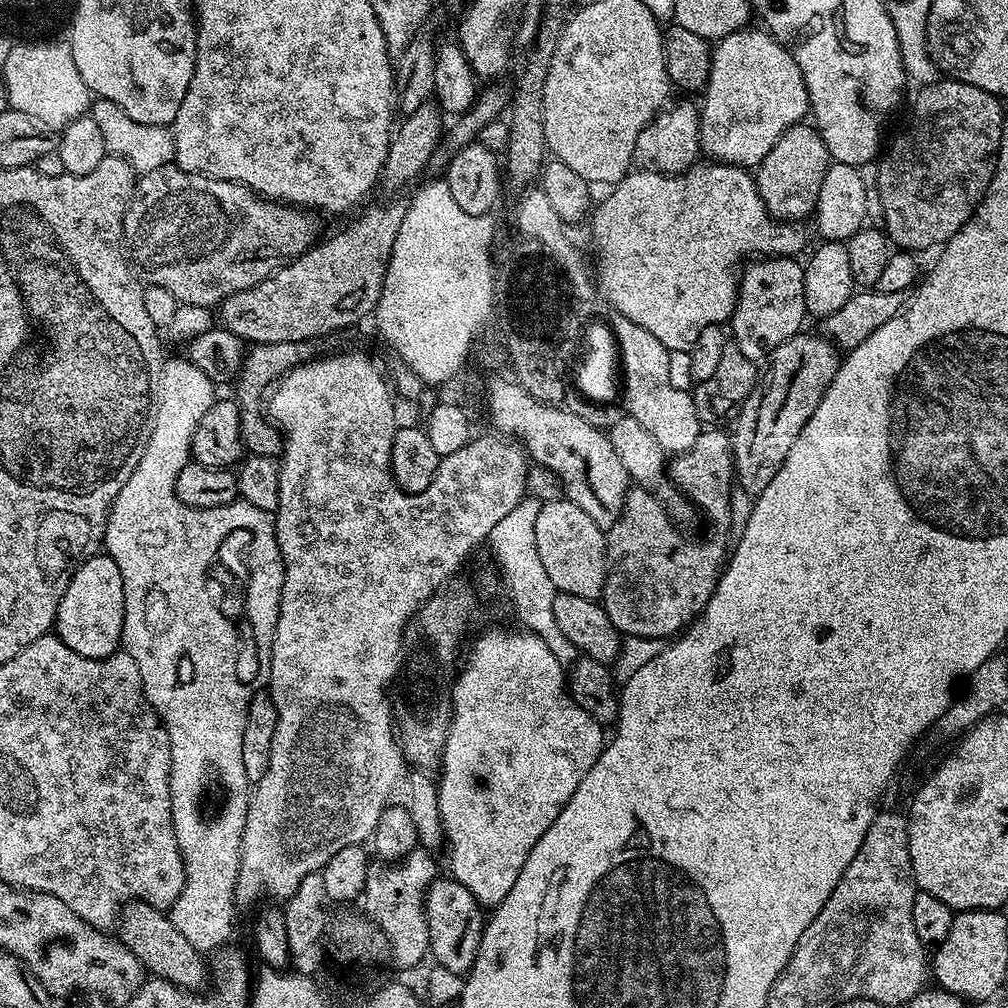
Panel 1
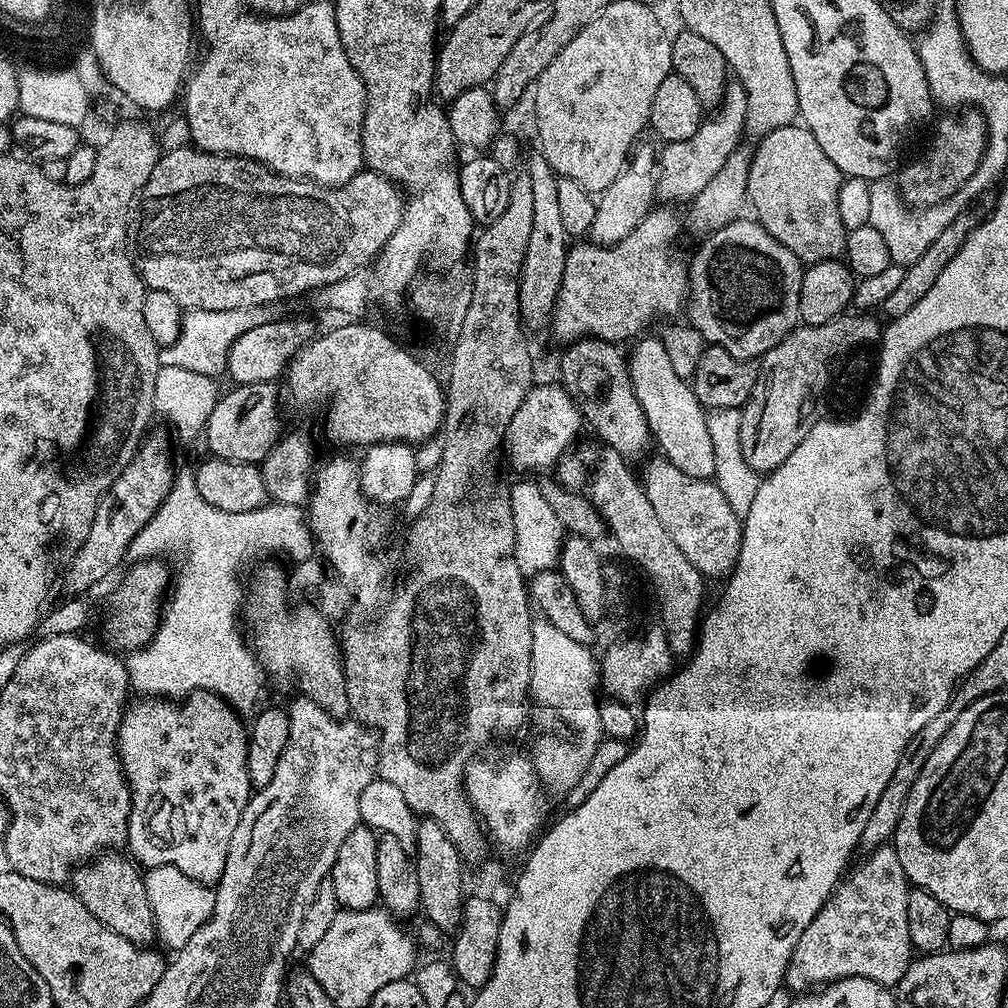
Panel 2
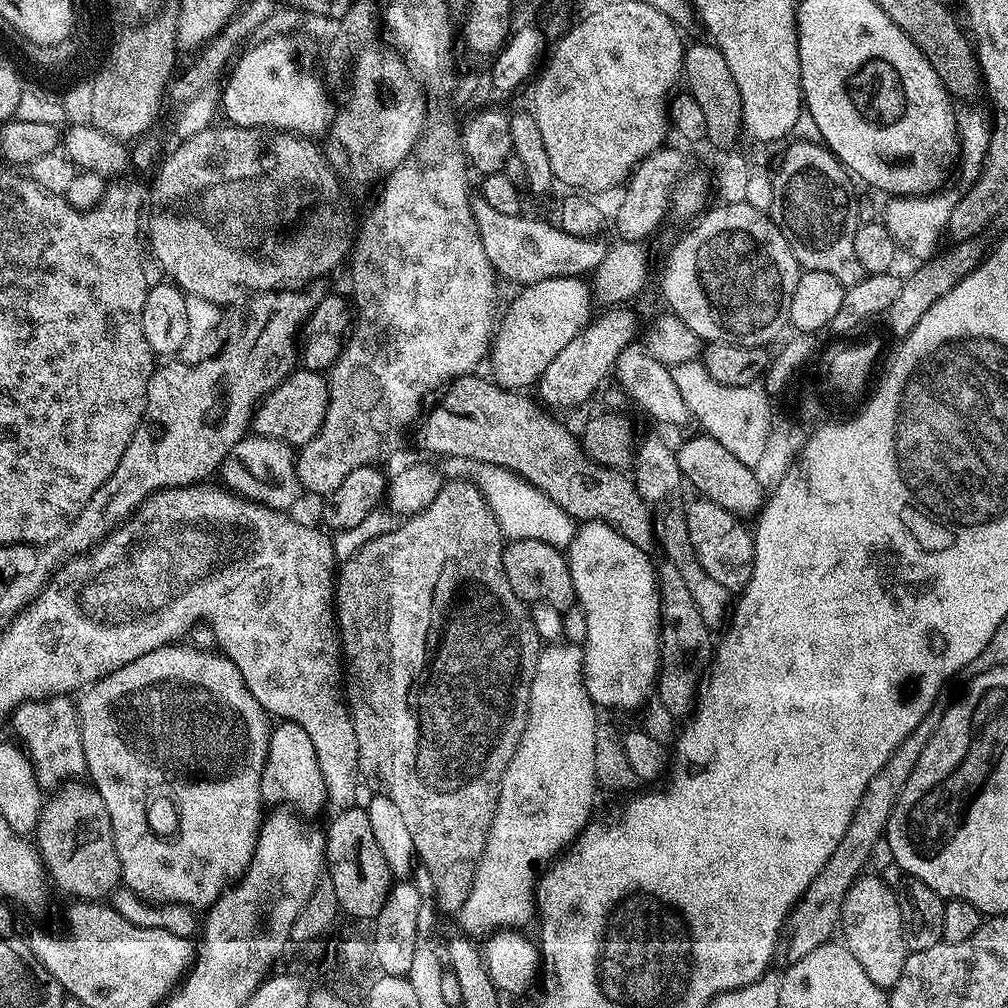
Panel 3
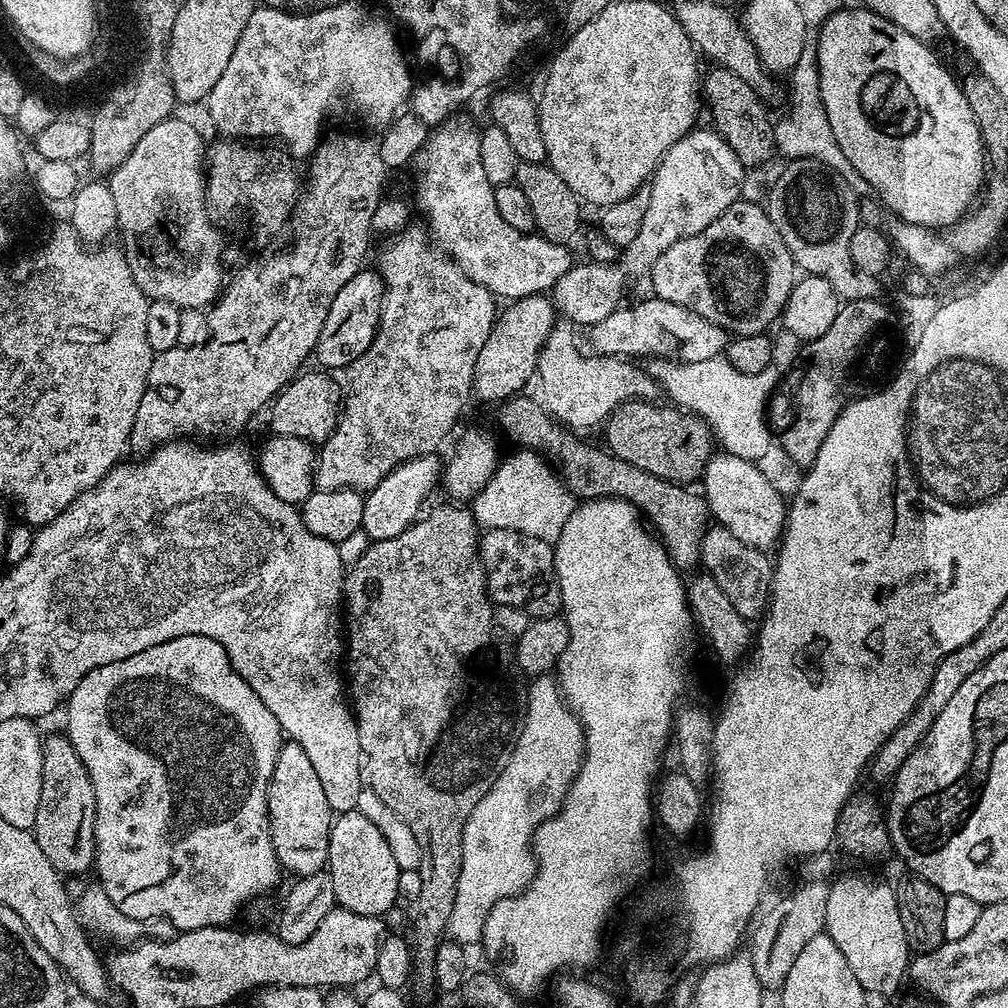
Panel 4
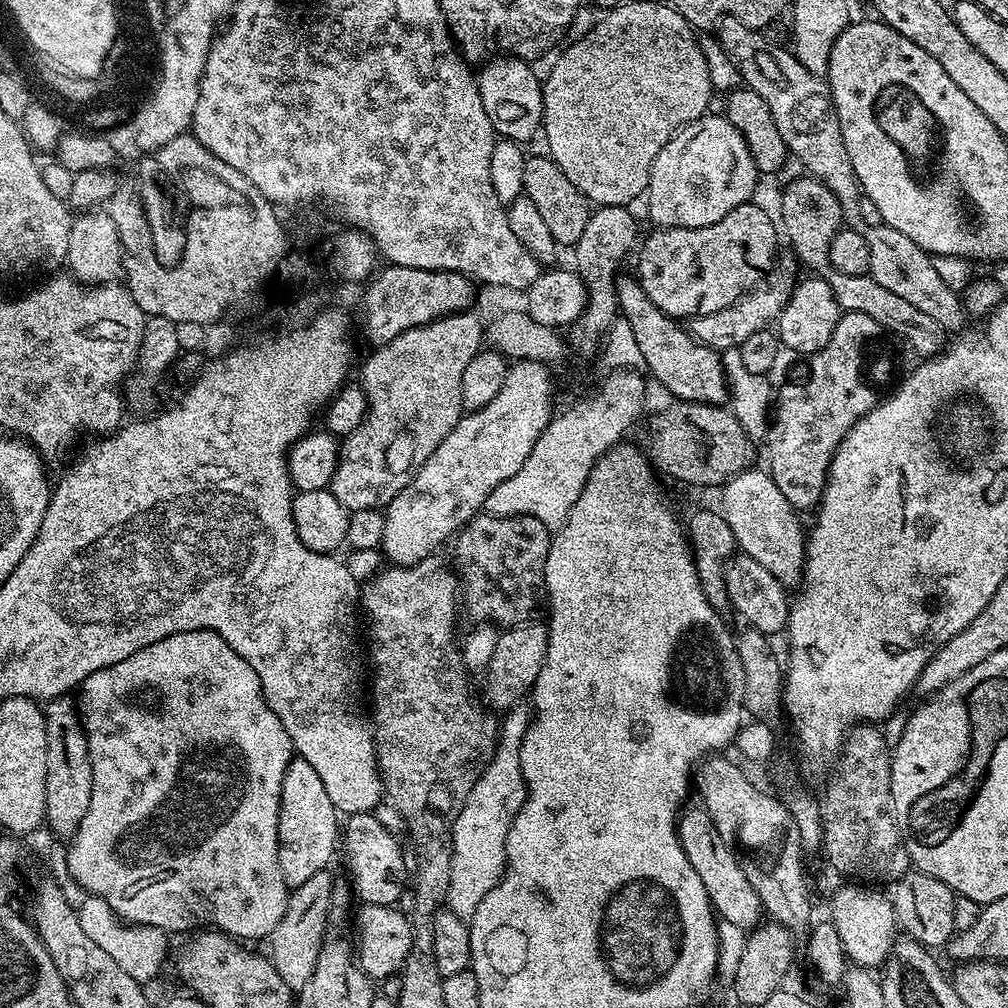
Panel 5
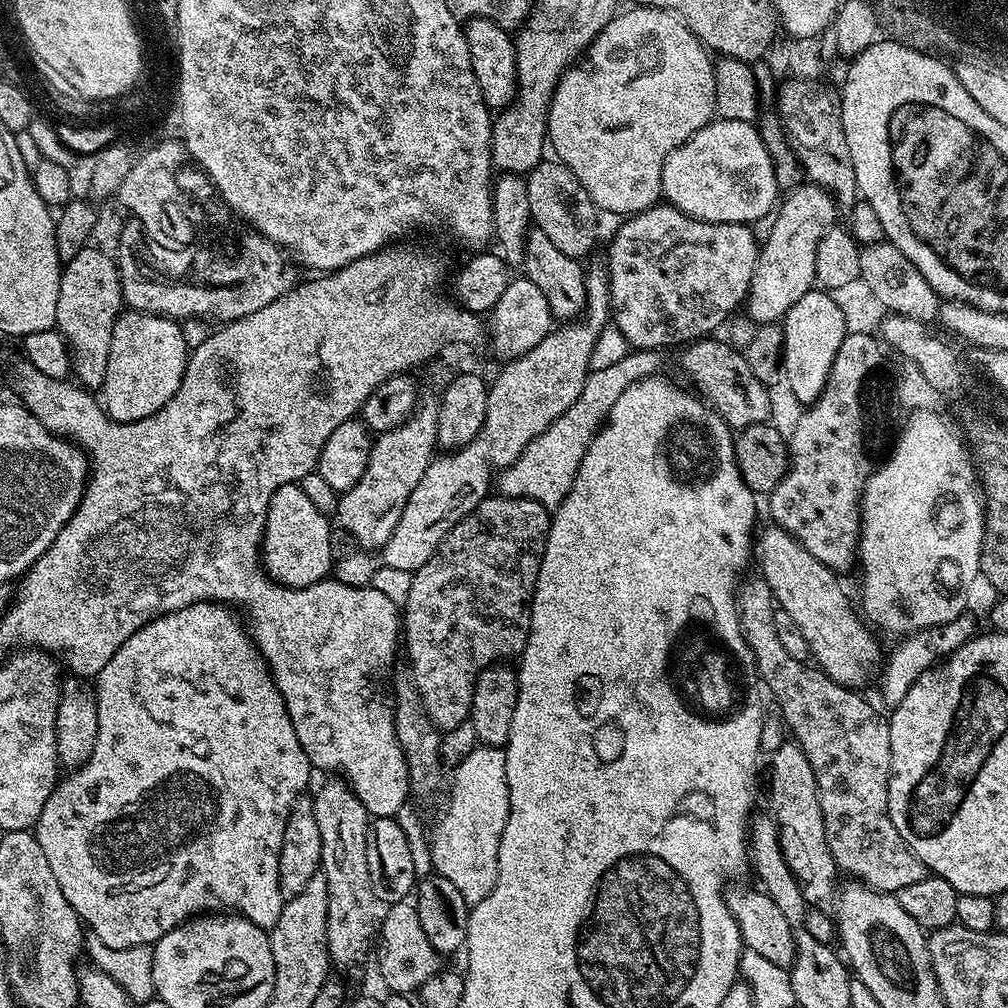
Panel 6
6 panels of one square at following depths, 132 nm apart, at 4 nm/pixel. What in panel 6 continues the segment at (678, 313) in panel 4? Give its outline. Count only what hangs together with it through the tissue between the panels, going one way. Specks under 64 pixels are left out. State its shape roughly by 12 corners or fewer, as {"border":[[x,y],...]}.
{"border":[[805,182],[779,201],[748,287],[775,324],[816,284],[836,199]]}

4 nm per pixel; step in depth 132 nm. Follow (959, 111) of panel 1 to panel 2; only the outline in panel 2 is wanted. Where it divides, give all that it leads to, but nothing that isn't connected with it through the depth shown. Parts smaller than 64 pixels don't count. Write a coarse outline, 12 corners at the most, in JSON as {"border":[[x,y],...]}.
{"border":[[975,110],[944,114],[928,149],[901,167],[904,203],[949,200],[984,164]]}

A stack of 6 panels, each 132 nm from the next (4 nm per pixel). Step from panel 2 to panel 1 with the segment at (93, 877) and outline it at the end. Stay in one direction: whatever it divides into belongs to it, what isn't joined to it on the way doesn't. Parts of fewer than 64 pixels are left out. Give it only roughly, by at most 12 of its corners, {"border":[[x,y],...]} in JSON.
{"border":[[123,905],[118,939],[157,980],[200,990],[205,957],[161,909]]}

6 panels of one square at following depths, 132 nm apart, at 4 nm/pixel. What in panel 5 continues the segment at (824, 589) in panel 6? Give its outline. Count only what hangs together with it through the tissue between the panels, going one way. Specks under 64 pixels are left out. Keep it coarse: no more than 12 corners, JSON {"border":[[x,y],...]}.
{"border":[[767,471],[723,485],[737,549],[785,586],[804,575],[806,528]]}

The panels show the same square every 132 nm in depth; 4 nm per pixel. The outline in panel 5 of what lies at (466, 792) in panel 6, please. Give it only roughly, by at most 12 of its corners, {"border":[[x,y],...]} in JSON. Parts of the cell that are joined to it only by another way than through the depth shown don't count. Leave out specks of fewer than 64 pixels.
{"border":[[527,707],[503,713],[494,758],[452,823],[446,908],[471,921],[503,880],[528,797]]}

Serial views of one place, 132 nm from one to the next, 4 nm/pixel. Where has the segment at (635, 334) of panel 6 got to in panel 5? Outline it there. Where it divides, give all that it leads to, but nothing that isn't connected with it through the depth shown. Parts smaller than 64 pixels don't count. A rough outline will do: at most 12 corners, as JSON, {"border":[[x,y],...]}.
{"border":[[749,202],[660,228],[634,269],[665,316],[726,310],[773,271],[778,224]]}

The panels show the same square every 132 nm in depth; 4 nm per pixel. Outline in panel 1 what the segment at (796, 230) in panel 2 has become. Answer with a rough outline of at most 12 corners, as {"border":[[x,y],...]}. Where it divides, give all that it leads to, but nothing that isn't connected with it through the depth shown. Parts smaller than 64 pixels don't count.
{"border":[[811,123],[786,129],[754,169],[772,218],[816,211],[829,163]]}

